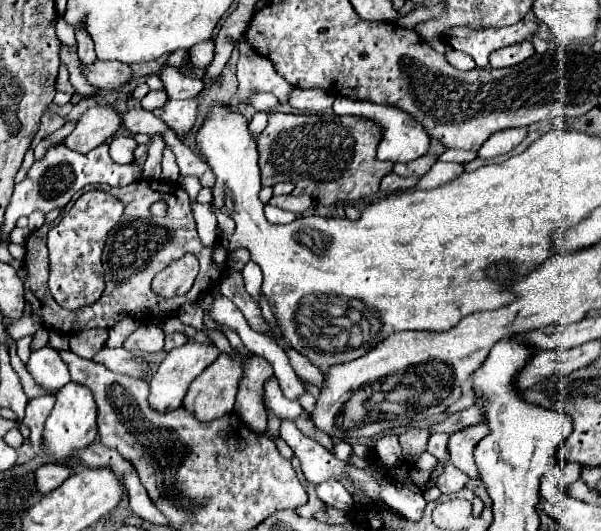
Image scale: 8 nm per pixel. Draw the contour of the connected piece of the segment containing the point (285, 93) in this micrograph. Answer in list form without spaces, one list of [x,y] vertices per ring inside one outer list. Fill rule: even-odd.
[[[261,54],[241,56],[237,62],[237,80],[239,80],[239,96],[245,100],[249,90],[265,90],[277,96],[279,102],[289,104],[289,96],[293,86],[279,76],[275,64]]]

